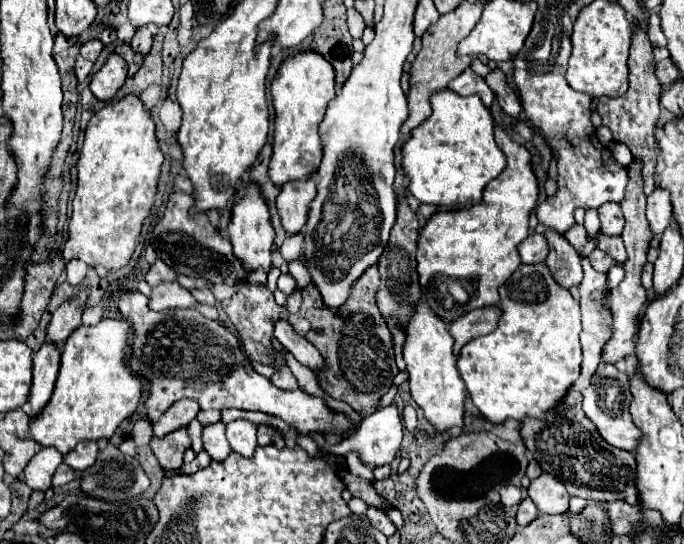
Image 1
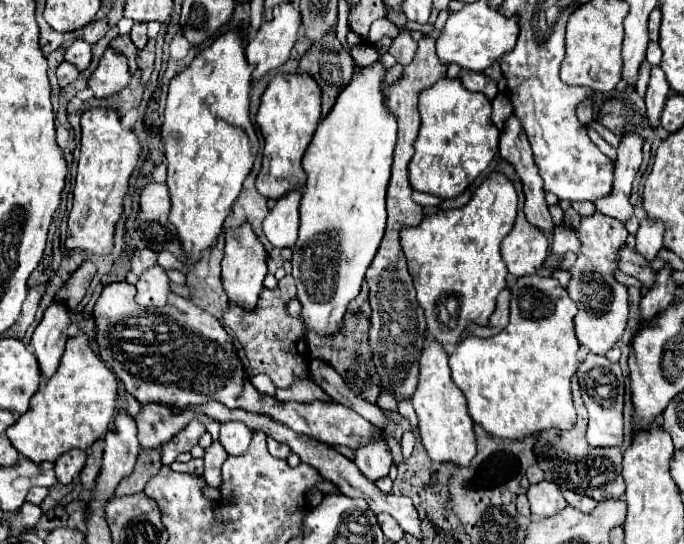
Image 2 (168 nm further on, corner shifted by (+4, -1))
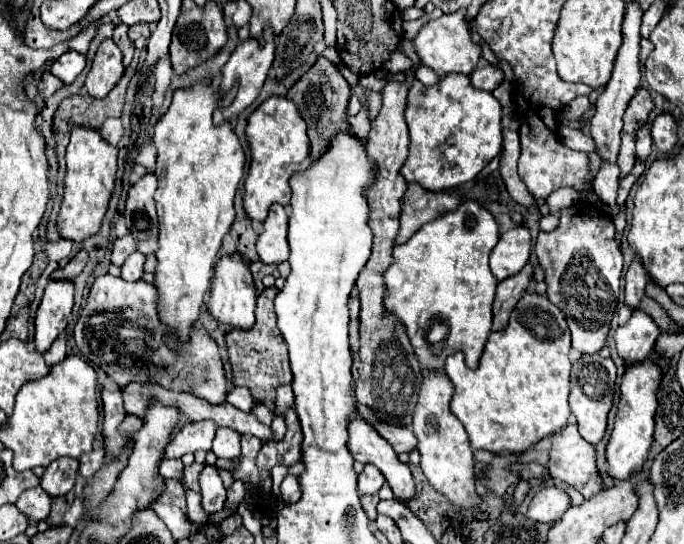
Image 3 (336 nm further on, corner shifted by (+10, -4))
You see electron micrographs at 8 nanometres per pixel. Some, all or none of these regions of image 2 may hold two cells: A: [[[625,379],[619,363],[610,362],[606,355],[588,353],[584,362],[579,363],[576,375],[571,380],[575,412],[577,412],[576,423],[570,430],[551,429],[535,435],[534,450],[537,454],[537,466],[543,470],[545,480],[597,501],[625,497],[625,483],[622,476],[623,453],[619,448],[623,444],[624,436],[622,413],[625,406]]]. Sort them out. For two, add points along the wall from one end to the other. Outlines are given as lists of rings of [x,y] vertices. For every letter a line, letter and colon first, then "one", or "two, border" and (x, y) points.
A: two, border (576, 374), (581, 400), (588, 414), (585, 438), (595, 446), (618, 447)

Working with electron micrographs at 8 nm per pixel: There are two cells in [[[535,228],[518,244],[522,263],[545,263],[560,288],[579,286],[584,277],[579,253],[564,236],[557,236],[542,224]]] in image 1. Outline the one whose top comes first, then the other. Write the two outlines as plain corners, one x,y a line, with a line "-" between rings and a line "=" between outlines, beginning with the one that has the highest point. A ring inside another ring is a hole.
538,224
535,228
535,232
546,235
549,254
545,264
556,280
556,284
566,290
575,285
579,286
584,277
579,253
574,250
564,236
557,236
555,232
551,232
542,224
=
530,231
528,237
518,244
518,252
523,264
545,263
549,254
546,235

